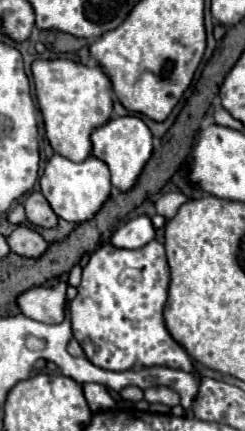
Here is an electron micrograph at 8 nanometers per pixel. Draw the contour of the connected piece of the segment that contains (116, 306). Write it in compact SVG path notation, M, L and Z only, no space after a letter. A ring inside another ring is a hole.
M157 240L139 250L119 250L105 244L91 256L83 268L77 298L69 302L73 336L91 364L113 372L131 370L133 366L167 366L195 372L191 356L173 340L163 320L169 280L165 246ZM129 268L141 272L137 284L121 282L121 274Z

